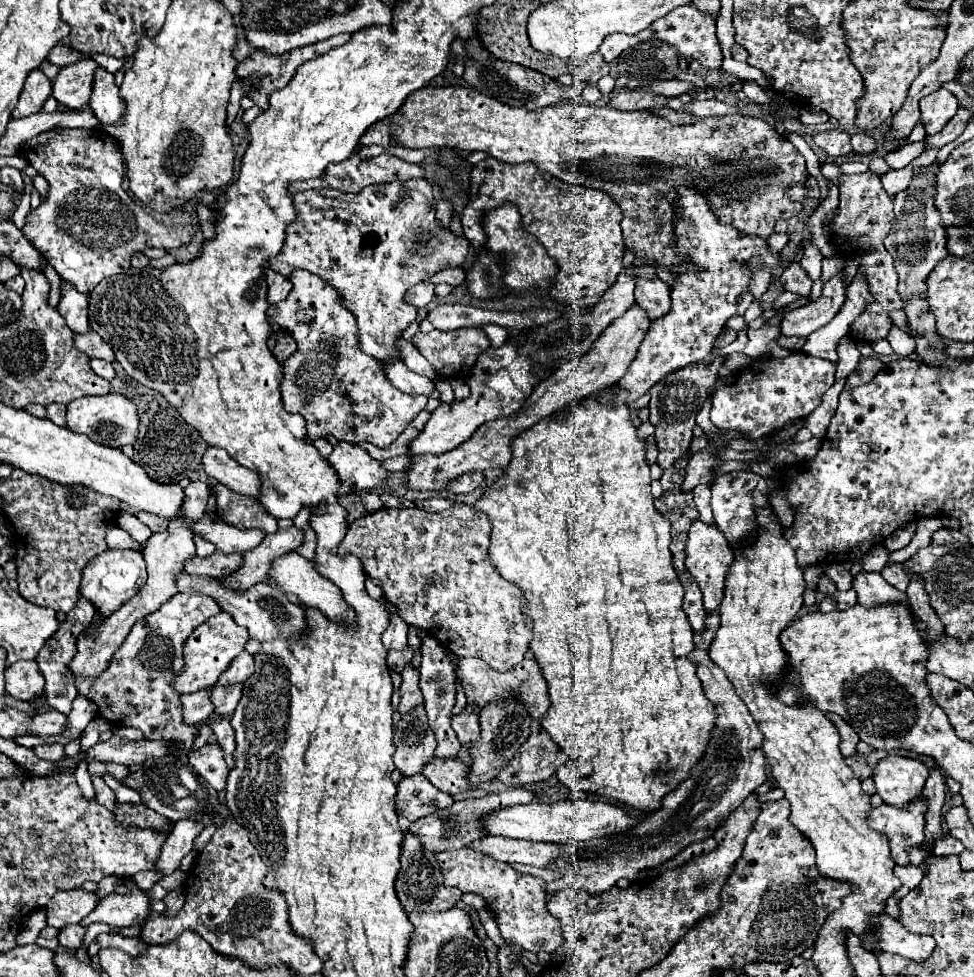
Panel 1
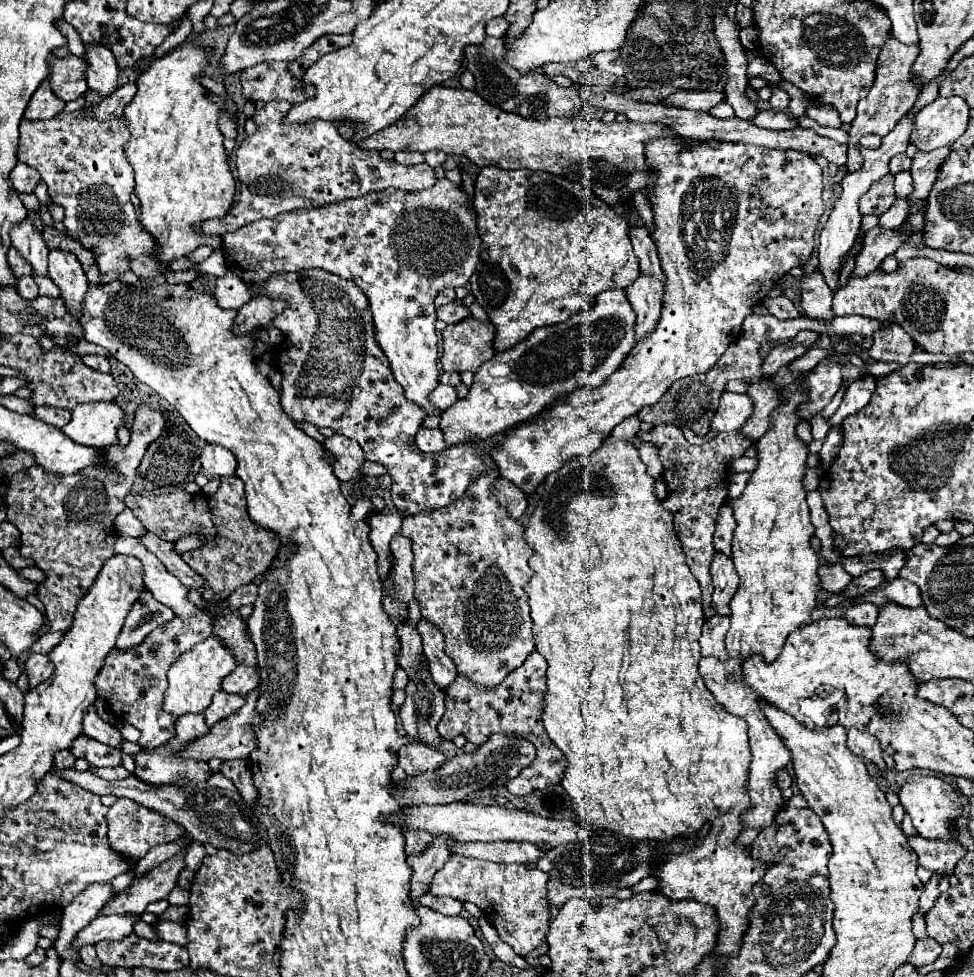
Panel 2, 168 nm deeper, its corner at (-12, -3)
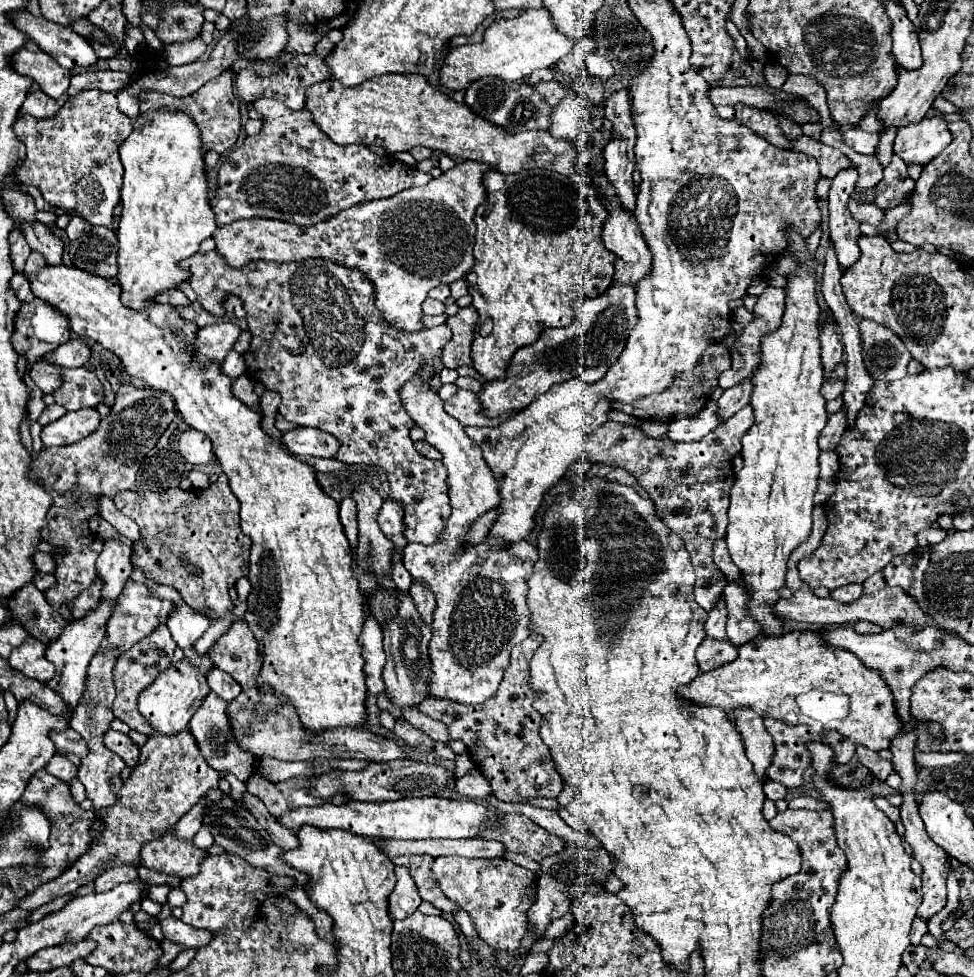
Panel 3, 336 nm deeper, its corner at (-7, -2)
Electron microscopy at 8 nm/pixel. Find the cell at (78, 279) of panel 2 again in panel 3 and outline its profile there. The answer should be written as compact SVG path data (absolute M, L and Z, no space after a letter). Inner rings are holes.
M21 223L19 225L27 243L31 245L33 251L39 251L45 255L49 265L61 265L61 253L63 253L63 243L59 237L55 237L49 227L43 223Z

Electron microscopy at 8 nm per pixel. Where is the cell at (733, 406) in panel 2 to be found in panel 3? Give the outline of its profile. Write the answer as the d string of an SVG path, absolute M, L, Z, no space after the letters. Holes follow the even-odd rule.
M707 401L705 407L687 419L677 419L667 425L665 437L671 441L697 441L713 431L721 421L717 419L715 401Z

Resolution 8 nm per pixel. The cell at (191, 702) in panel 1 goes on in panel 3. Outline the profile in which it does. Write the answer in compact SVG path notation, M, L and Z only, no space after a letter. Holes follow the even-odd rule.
M181 731L177 735L151 735L147 743L141 747L141 763L133 767L131 777L125 781L121 789L121 799L105 811L105 831L101 835L101 843L93 845L93 849L77 859L67 871L63 871L57 879L39 885L31 897L25 897L17 903L19 909L33 911L57 897L77 891L81 885L93 881L103 863L113 859L113 865L129 863L133 865L139 857L141 847L149 839L157 839L163 831L173 827L209 789L217 789L219 773L209 767L203 755L197 751L197 743L193 743L193 735L189 731Z

